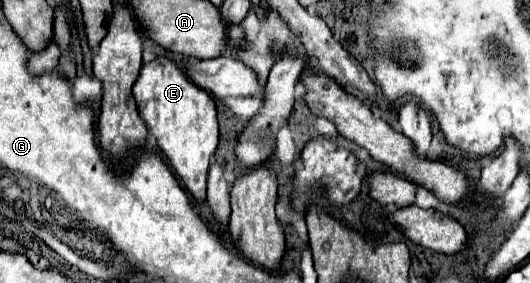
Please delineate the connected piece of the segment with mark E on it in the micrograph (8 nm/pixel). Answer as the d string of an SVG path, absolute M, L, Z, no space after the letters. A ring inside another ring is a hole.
M157 57L155 61L145 63L141 67L141 73L133 85L133 97L137 101L137 107L145 125L149 127L149 133L155 137L157 147L167 157L175 173L181 177L183 185L191 191L195 199L203 201L205 183L207 183L209 207L215 213L217 221L221 225L227 225L229 213L231 213L229 183L223 177L223 167L217 161L211 163L211 157L217 149L217 137L219 137L217 107L213 97L205 89L199 89L199 85L195 85L183 73L183 69L169 57Z

